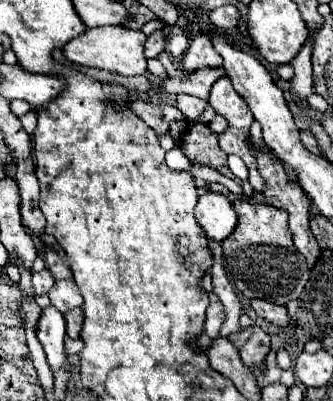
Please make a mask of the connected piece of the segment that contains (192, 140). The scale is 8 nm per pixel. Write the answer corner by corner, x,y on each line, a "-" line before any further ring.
204,122
188,124
186,132
182,134
180,148
190,158
192,164
202,164
202,166
218,170
220,174
224,174
228,178
234,178
234,174
230,172
230,168
226,164
228,154
220,148
218,134
212,132
208,124
204,124

